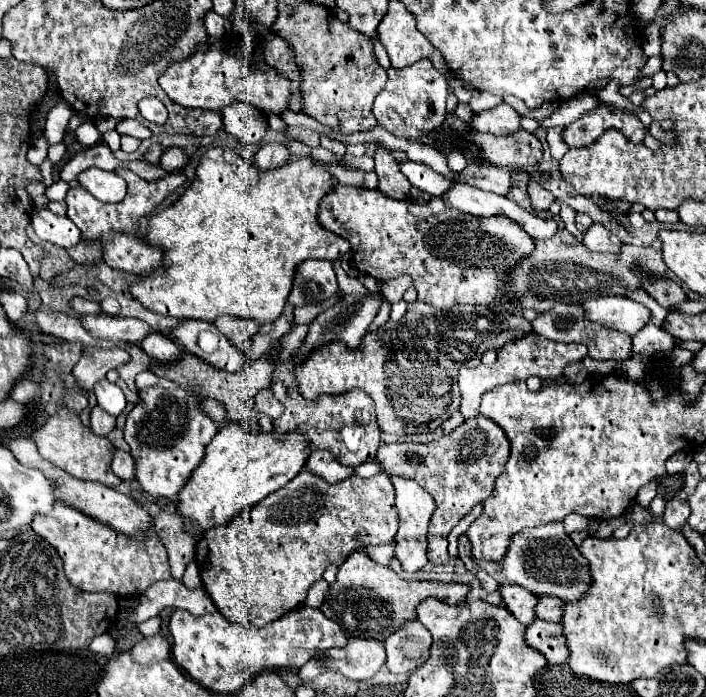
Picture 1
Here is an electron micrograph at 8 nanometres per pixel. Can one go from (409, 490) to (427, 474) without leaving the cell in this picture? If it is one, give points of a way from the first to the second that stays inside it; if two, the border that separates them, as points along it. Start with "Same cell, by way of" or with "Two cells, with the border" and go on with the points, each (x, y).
Two cells, with the border (390, 477), (398, 476), (398, 478), (414, 479), (433, 497), (435, 508), (430, 525), (428, 526), (427, 559), (429, 563)

